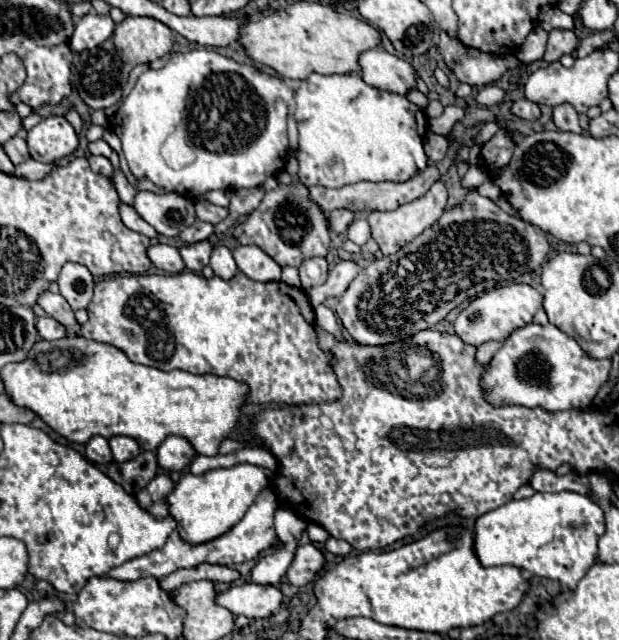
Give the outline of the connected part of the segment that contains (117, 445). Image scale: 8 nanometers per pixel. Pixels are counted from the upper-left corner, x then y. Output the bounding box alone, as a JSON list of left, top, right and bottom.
[110,436,140,462]

